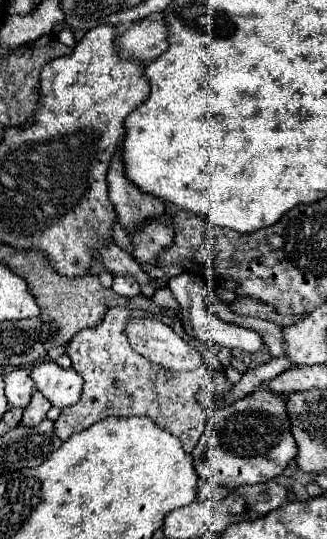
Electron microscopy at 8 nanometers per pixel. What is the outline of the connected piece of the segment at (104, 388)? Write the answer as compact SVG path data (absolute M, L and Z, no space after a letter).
M113 307L107 311L97 327L79 331L69 343L67 355L73 361L73 369L83 377L83 391L81 399L75 405L61 411L59 419L55 421L55 433L61 441L67 441L71 435L85 431L105 417L145 415L167 431L173 431L173 435L177 435L177 439L183 443L183 449L191 453L207 421L207 407L201 407L201 403L197 403L197 393L203 387L215 387L217 399L209 405L209 409L217 409L223 407L221 395L231 391L233 383L225 377L225 369L219 359L209 351L203 351L201 367L187 373L177 373L169 369L163 371L159 365L153 365L137 355L125 335L125 325L131 315L131 309Z

